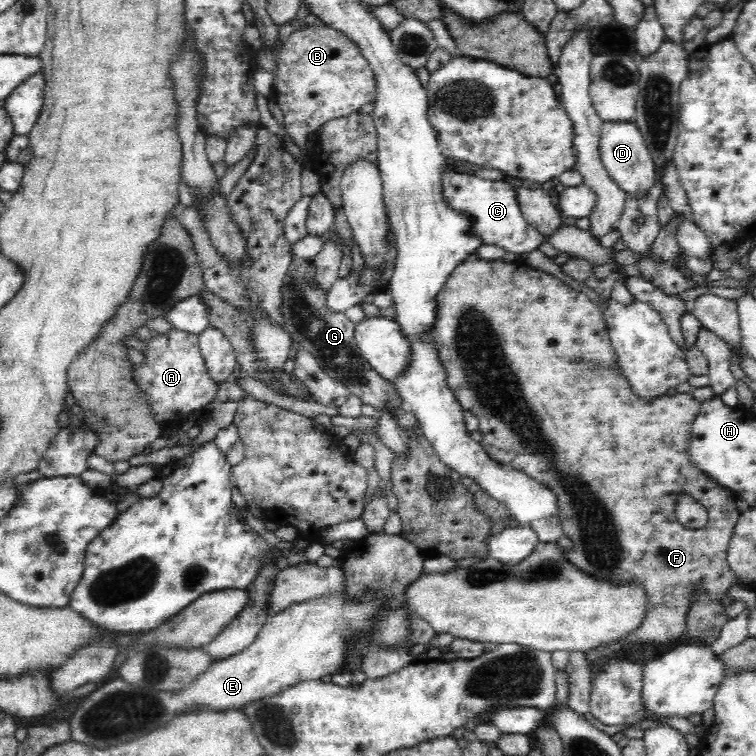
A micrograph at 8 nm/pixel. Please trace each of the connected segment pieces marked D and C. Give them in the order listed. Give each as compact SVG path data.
M604 122L599 140L599 157L610 179L626 195L630 194L636 199L645 197L658 182L656 163L635 122Z
M447 166L442 174L441 186L447 204L471 220L472 235L480 238L482 245L500 246L506 252L514 252L520 256L538 249L546 241L524 218L515 191L517 188L512 187L508 182L482 180L476 175L455 173L455 170Z

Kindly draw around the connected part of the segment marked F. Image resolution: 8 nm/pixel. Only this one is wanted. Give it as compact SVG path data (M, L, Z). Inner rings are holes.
M476 251L468 254L460 264L456 264L451 275L448 276L444 286L436 294L436 321L432 324L432 330L426 332L428 343L434 345L438 353L440 363L444 367L447 376L447 385L452 389L456 399L463 410L469 410L478 417L479 430L483 440L481 444L484 450L492 457L492 460L501 465L523 472L530 478L552 490L557 498L557 508L562 521L563 534L568 536L574 547L564 550L562 556L570 561L580 571L590 576L596 576L597 580L612 581L612 584L640 584L649 598L647 614L643 624L636 631L624 634L620 640L614 643L601 645L592 651L583 653L587 661L588 669L594 664L602 662L606 656L629 650L636 646L661 646L672 643L675 645L683 633L688 632L688 612L692 608L692 602L698 594L705 594L707 598L720 602L728 596L730 588L740 584L737 576L732 572L727 559L727 548L731 541L734 527L740 518L736 501L738 498L727 488L719 486L705 472L689 462L687 456L688 436L691 436L691 424L701 404L690 394L677 393L673 396L662 395L656 399L639 398L633 394L630 384L621 374L619 366L615 366L616 356L611 348L611 339L608 329L605 327L604 315L596 309L596 306L586 297L586 294L568 287L560 279L546 271L529 266L523 260L506 263L504 259L491 262L478 256ZM682 495L690 495L692 499L700 503L708 511L706 526L702 528L686 528L680 524L675 515L677 500Z

